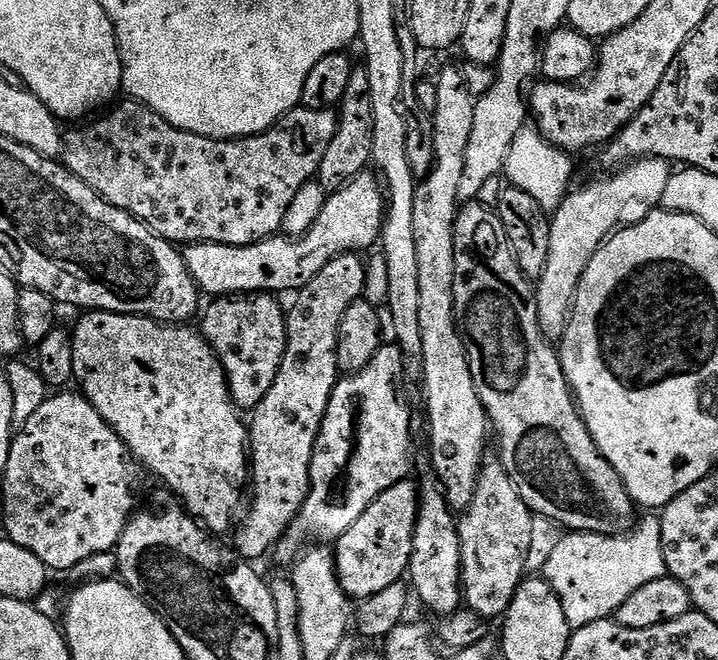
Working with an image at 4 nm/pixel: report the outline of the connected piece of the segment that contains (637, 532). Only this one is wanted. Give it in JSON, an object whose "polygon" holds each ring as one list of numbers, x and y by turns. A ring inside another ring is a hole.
{"polygon":[[659,515,645,516,648,517,645,520,643,517,635,530,622,536,599,536,593,532,561,535,542,576,554,594,558,594,569,629,615,617,618,606,630,598,634,590,642,590,646,582,665,575]]}

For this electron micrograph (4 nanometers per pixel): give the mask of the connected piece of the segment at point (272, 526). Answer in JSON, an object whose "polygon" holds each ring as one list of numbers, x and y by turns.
{"polygon":[[345,254,343,256,336,256,330,262,326,262,326,266,322,267,322,270,318,271,318,274,314,276,306,285,305,288,297,291,294,298,296,301,292,304,292,309,287,309,286,315,288,318,288,345,286,346,286,354,282,358,280,363,280,369,278,370,278,378,274,378,274,386,270,386,270,390,266,390,266,398,262,398,262,402,259,406,251,413,252,424,247,425,248,429,248,443,250,445,250,480,254,487,250,492,250,500,252,496,252,513,245,518,244,521,239,521,238,527,235,529,236,532,236,548,240,551,239,555,243,559,249,562,257,562,264,555,271,553,275,549,276,544,279,542,281,537,284,536,284,529,292,523,292,518,300,512,301,506,304,504,308,497,308,487,312,484,310,482,310,466,312,465,312,459,314,458,314,446,316,445,316,439,318,438,318,430,322,426,322,418,326,414,326,406,330,402,330,394,336,389,336,382,338,377,341,375,341,370,336,365,336,347,338,346,338,334,340,333,340,323,342,322,342,314,346,314,346,310,350,310,350,306,356,300,361,299,364,295,365,284,367,282,367,270,366,264,359,255,356,254]]}

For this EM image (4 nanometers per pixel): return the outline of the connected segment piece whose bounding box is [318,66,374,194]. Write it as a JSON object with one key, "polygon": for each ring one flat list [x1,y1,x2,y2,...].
{"polygon":[[363,66,353,67,350,86,346,86,344,99,338,105,336,133,322,157,318,183,325,193,331,194,346,186,372,164,374,142,374,102,370,102,370,78]]}

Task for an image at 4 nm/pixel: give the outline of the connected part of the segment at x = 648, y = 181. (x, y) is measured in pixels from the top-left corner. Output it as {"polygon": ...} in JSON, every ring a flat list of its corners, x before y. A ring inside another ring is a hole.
{"polygon":[[649,158,632,160,613,172,616,172,613,176,604,176,601,180,586,185,585,188,578,189,577,187,569,191,564,201,558,205,555,212,551,213,550,250,544,272,538,277,538,283,535,285,538,326,542,330,544,339,549,342,560,342,564,339,564,331,568,328,568,318,572,314,572,305,576,303,576,291,590,258,594,258,594,254,608,237,615,236,621,228,629,228,631,224,642,222,651,212,661,207,660,199,666,191,666,182,670,182,673,169,667,160]]}

